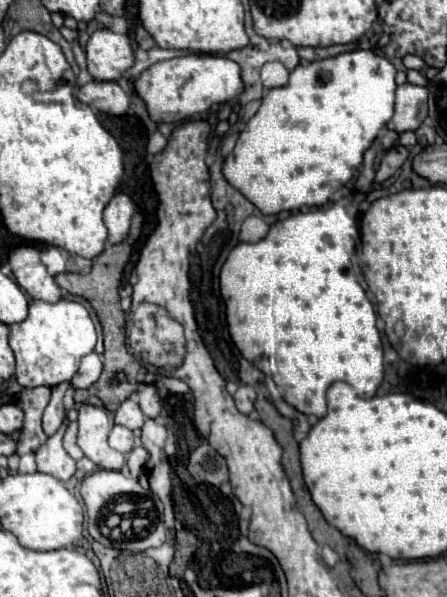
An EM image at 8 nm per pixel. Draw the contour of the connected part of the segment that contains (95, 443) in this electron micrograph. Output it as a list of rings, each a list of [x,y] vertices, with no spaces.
[[[79,405],[79,433],[77,445],[97,467],[101,469],[121,469],[125,463],[125,455],[111,449],[107,445],[107,437],[111,433],[111,421],[105,409],[93,405]]]

